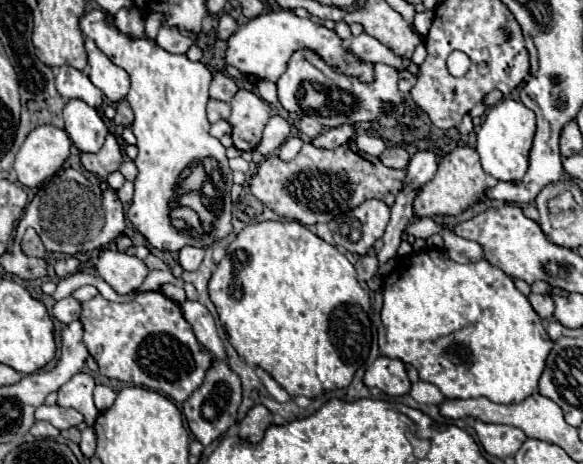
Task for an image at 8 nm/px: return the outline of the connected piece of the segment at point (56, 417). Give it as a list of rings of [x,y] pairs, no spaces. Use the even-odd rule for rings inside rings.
[[[38,406],[36,410],[36,420],[46,420],[52,422],[56,428],[64,430],[64,428],[74,428],[78,424],[84,422],[84,416],[74,410],[74,408],[62,408],[62,406]]]

